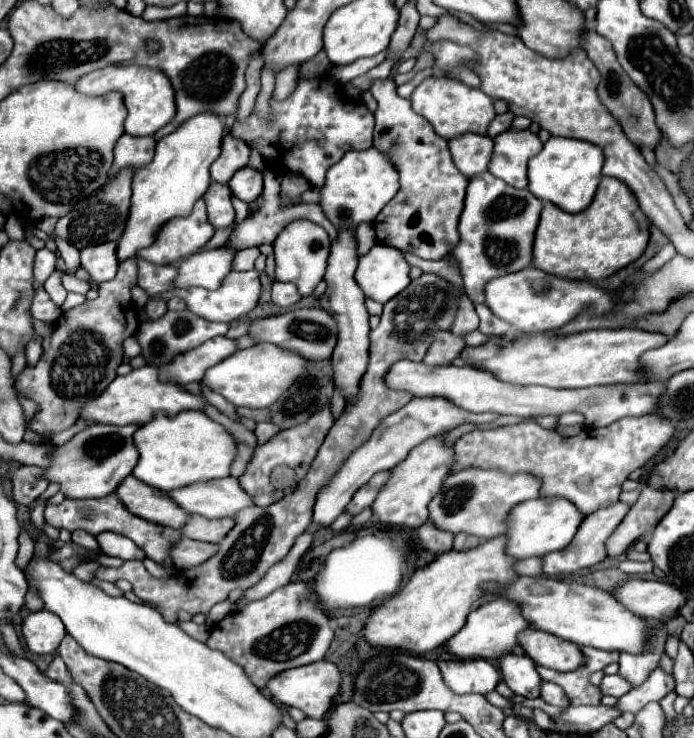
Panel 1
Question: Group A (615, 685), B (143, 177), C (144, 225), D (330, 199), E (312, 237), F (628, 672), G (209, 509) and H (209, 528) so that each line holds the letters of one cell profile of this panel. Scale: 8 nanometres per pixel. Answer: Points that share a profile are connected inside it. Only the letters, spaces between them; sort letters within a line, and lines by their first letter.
A
B C
D
E
F
G
H

